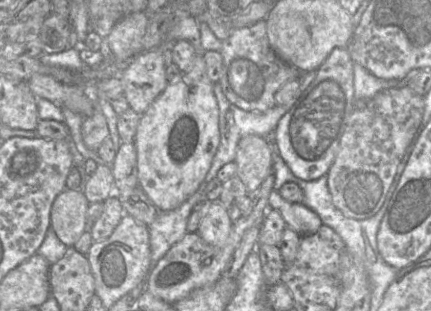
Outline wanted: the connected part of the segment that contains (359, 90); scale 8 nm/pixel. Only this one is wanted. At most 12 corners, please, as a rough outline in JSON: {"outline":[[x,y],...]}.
{"outline":[[354,64],[356,105],[386,88],[406,86],[409,78],[382,79]]}

